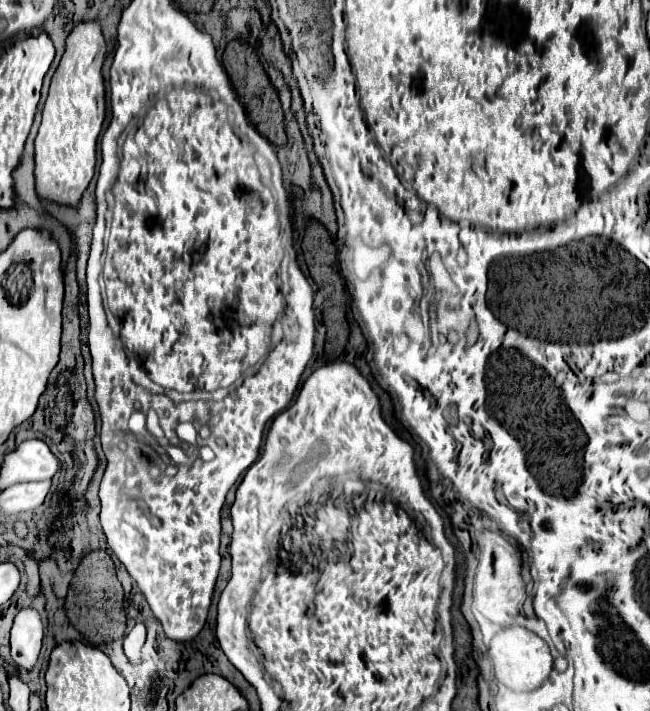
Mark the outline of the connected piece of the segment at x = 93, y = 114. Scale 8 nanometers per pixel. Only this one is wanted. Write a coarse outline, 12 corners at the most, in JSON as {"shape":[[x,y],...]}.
{"shape":[[80,22],[36,136],[36,194],[78,206],[104,122],[106,42]]}

